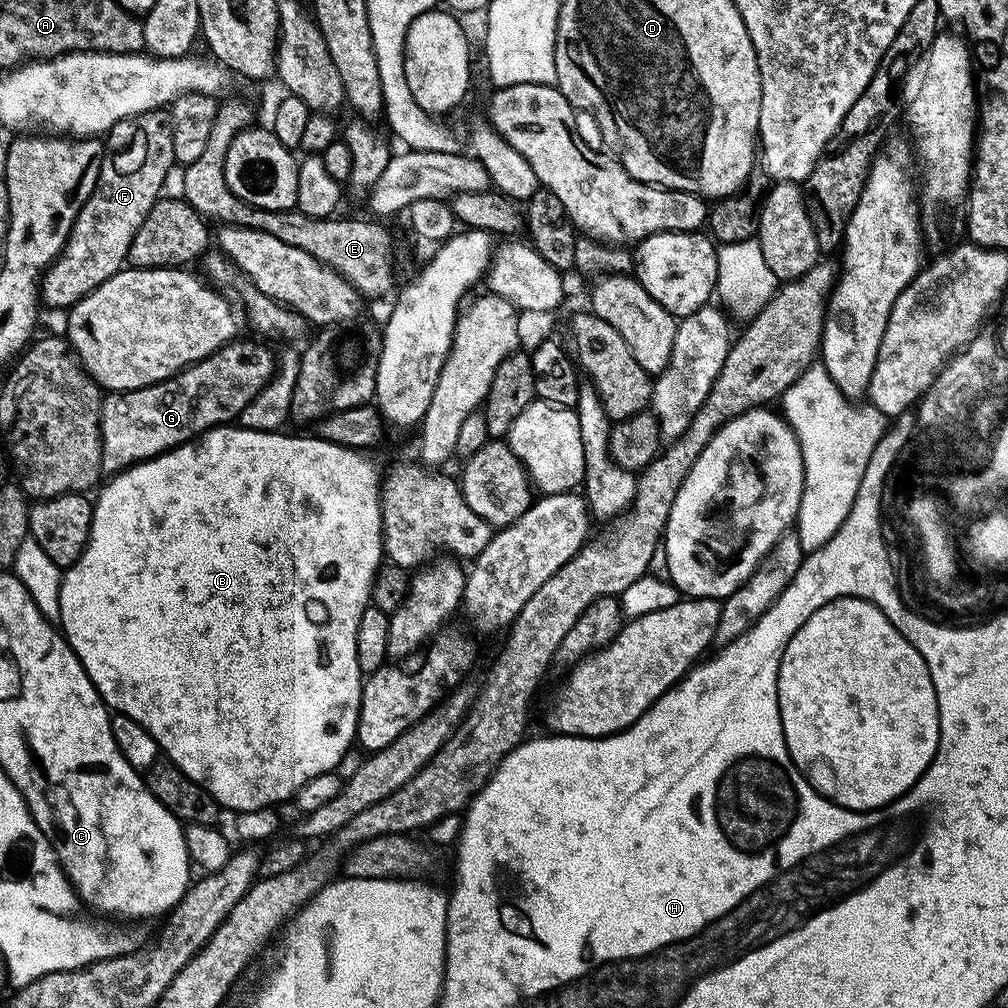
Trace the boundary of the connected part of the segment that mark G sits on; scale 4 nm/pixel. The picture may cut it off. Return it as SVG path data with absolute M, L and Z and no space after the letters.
M236 338L222 345L215 353L174 373L172 377L129 392L113 392L103 397L101 406L101 466L108 474L123 472L144 460L153 460L171 448L178 448L188 440L218 428L222 424L232 424L242 410L251 402L274 375L274 352L255 344L252 340Z

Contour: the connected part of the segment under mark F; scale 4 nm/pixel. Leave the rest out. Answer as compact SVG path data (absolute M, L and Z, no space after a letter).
M167 111L139 113L118 122L106 133L106 151L96 179L96 189L82 206L63 252L40 281L40 299L52 308L68 310L82 297L125 267L134 234L146 214L161 199L168 171L174 168L172 117Z

